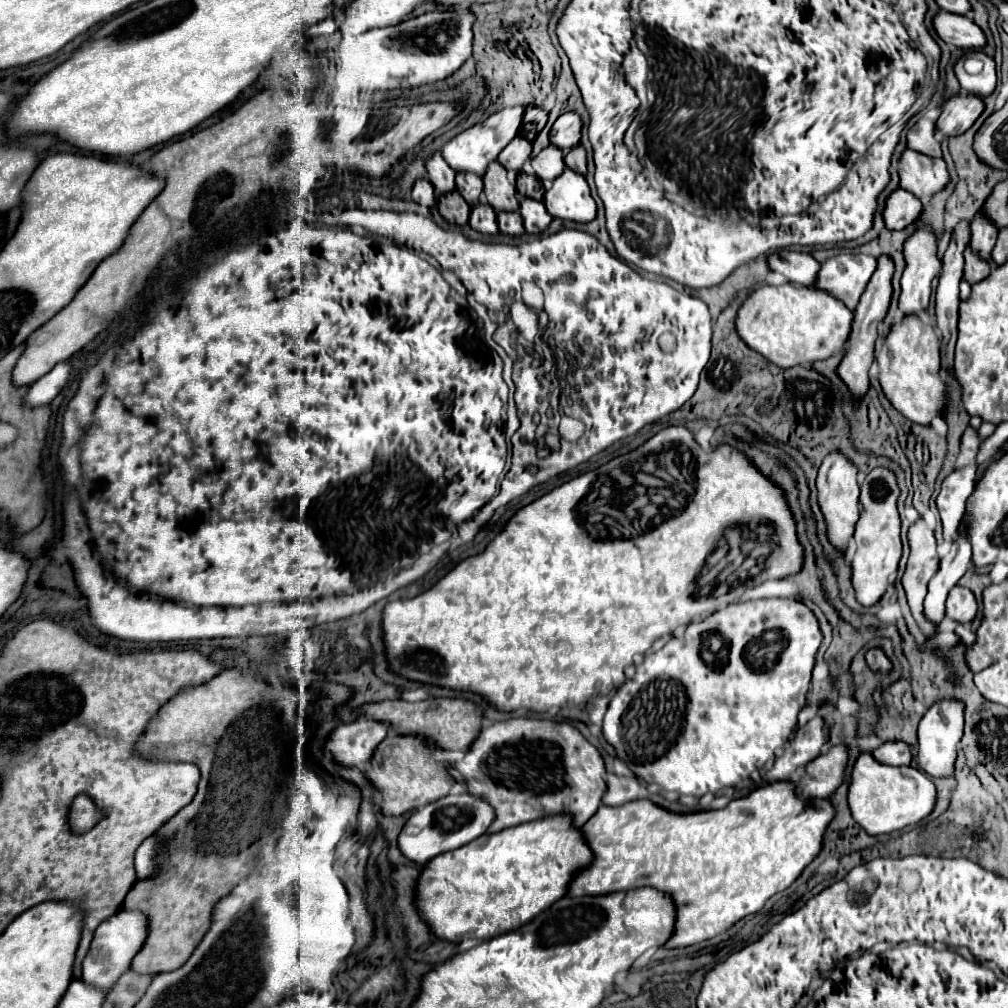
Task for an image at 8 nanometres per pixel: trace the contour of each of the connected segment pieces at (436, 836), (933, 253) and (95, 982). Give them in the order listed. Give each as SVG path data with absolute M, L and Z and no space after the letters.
M450 794L450 796L438 798L436 802L420 808L418 812L414 812L402 826L402 832L398 834L396 844L404 858L408 858L410 862L420 866L420 864L428 862L428 858L434 858L442 852L460 848L460 846L468 844L470 840L482 836L492 820L494 820L494 812L492 812L490 804L486 804L484 800L474 798L470 794L458 794L458 796Z
M920 226L906 242L904 242L904 258L906 258L906 270L902 274L900 286L900 302L898 308L902 310L902 314L920 314L922 310L926 310L928 302L930 302L930 282L934 280L934 276L938 276L940 272L940 258L938 258L938 238L932 226Z
M120 910L118 914L114 914L114 918L102 922L102 926L98 926L98 930L94 932L90 950L82 962L82 980L98 990L110 990L116 980L130 968L132 958L142 948L146 940L146 926L146 916L142 912L126 910Z

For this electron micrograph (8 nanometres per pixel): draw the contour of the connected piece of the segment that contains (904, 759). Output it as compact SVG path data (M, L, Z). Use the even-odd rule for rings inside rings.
M884 742L882 746L878 746L872 756L888 766L910 766L910 748L904 742Z

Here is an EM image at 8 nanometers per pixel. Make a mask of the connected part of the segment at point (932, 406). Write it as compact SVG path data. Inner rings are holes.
M904 316L898 324L892 324L874 360L880 368L880 386L900 414L916 424L930 424L940 416L946 394L946 372L940 370L940 338L930 324L924 324L920 316Z

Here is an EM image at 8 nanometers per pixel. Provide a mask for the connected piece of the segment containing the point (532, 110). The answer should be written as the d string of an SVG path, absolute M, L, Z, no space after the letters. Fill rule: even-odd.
M528 106L524 112L524 124L536 124L538 130L544 128L546 120L548 120L548 114L538 106Z

